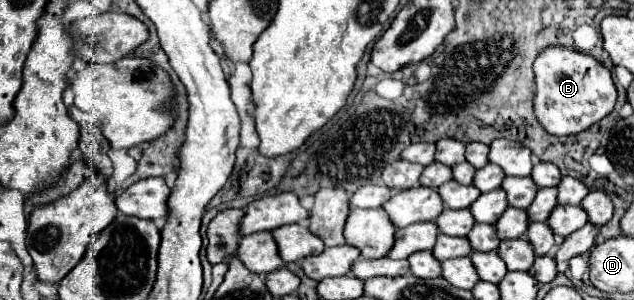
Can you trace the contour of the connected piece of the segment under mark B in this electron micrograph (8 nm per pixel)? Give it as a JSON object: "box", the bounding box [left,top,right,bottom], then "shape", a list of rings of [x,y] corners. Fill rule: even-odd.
{"box":[533,47,617,135],"shape":[[[547,47],[535,59],[533,69],[537,81],[533,101],[535,115],[551,135],[573,135],[585,131],[609,115],[617,103],[617,89],[611,71],[587,53],[567,47]]]}

